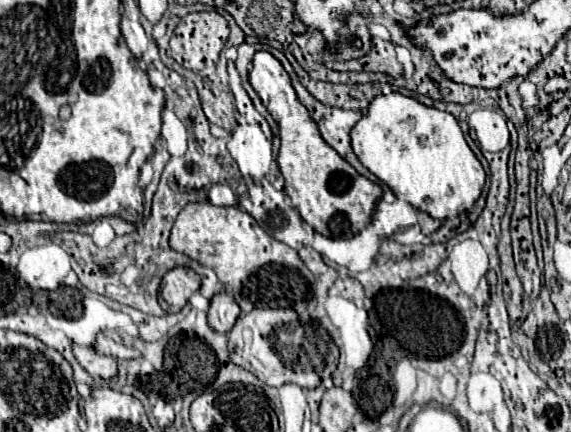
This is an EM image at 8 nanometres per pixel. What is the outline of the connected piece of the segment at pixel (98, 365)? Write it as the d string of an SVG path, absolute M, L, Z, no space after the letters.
M73 344L73 352L75 352L75 358L79 360L79 364L93 378L109 380L109 378L117 376L117 362L115 362L115 358L105 356L105 354L97 354L93 348L85 348L85 346L79 346L79 344Z

